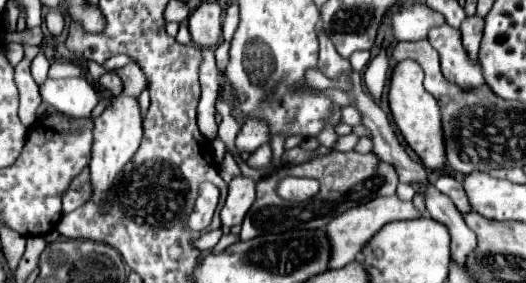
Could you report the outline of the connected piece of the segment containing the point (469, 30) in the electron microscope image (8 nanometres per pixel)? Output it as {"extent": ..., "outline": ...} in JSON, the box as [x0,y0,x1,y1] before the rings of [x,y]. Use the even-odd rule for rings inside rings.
{"extent":[461,16,483,62],"outline":[[[471,16],[465,20],[465,26],[461,26],[461,34],[463,34],[463,46],[469,54],[469,58],[473,62],[479,60],[479,44],[481,44],[481,36],[483,36],[483,18]]]}

